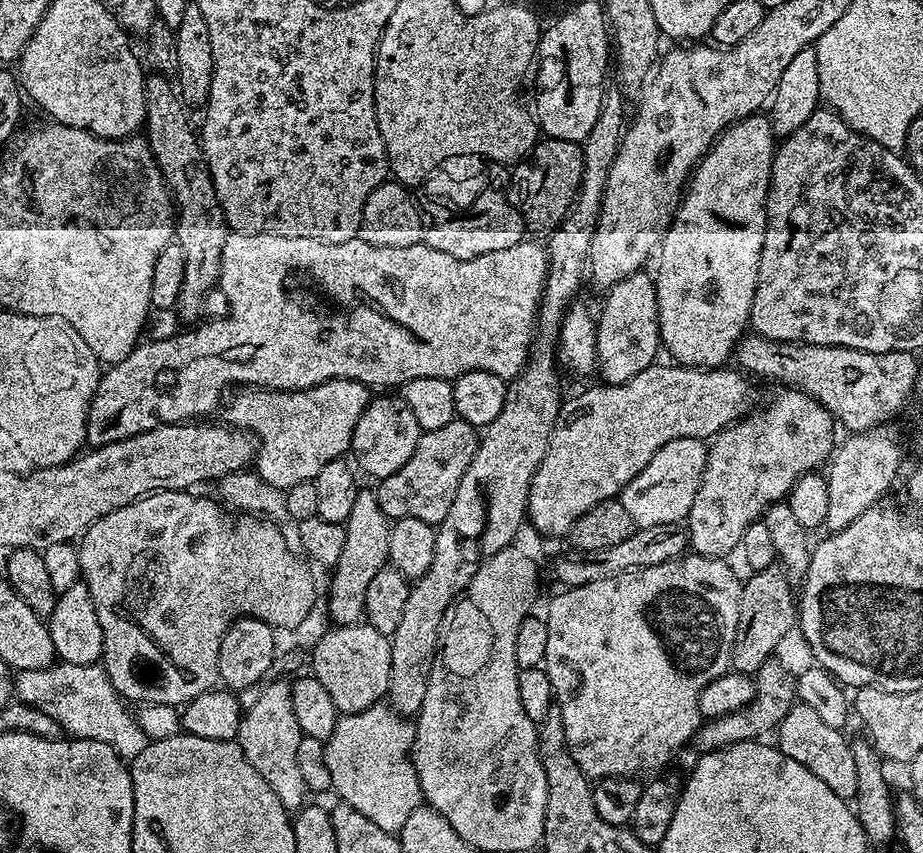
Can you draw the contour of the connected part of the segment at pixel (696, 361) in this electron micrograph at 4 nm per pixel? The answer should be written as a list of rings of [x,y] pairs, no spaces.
[[[757,114],[747,116],[745,120],[739,120],[737,124],[732,124],[716,139],[712,149],[700,159],[696,165],[695,172],[690,177],[690,183],[683,193],[680,207],[677,208],[675,217],[668,225],[668,231],[664,233],[663,240],[660,241],[658,249],[658,260],[660,265],[654,271],[656,282],[656,297],[658,298],[658,314],[660,315],[660,342],[661,345],[673,356],[671,359],[677,365],[686,368],[722,368],[733,359],[736,345],[740,343],[750,324],[750,310],[754,302],[754,290],[758,282],[758,266],[760,265],[760,255],[764,245],[764,231],[768,221],[768,187],[772,177],[772,158],[776,155],[778,147],[777,137],[772,134],[772,121],[767,115]]]

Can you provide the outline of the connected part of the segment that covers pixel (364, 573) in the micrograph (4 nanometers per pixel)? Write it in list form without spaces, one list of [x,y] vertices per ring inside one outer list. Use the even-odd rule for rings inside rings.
[[[357,491],[354,507],[350,509],[350,518],[344,525],[346,546],[336,567],[331,569],[332,585],[328,588],[328,616],[333,625],[358,624],[365,619],[366,590],[370,590],[370,581],[374,574],[389,563],[390,530],[392,525],[388,515],[382,510],[379,495],[375,491]]]

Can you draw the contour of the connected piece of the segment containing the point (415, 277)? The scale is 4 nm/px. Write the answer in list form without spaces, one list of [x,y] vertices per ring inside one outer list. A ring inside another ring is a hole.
[[[229,231],[226,238],[226,246],[222,246],[222,266],[220,267],[220,283],[218,287],[222,290],[222,294],[226,294],[226,302],[230,302],[230,310],[227,316],[222,320],[208,320],[204,322],[197,332],[188,332],[185,336],[180,336],[177,340],[152,340],[141,342],[132,349],[132,352],[126,358],[122,358],[122,362],[111,365],[101,375],[96,393],[92,400],[88,402],[88,425],[86,426],[86,440],[92,448],[101,448],[107,444],[113,444],[119,440],[126,438],[134,438],[143,432],[149,432],[155,428],[159,428],[161,424],[182,424],[185,422],[196,422],[201,418],[208,418],[212,411],[221,404],[225,399],[224,388],[228,388],[231,384],[240,384],[236,386],[251,386],[261,390],[271,390],[274,392],[297,392],[298,390],[306,390],[313,388],[319,384],[325,384],[327,380],[338,380],[347,382],[347,380],[357,380],[360,384],[373,384],[374,387],[380,388],[376,390],[392,390],[397,386],[403,386],[410,383],[414,378],[442,378],[443,380],[453,381],[456,377],[461,376],[463,372],[470,370],[486,370],[490,374],[498,374],[504,381],[511,382],[511,380],[524,369],[525,364],[528,363],[528,349],[532,346],[532,337],[536,332],[536,313],[540,311],[540,296],[544,293],[544,279],[548,277],[548,253],[543,247],[540,248],[536,244],[531,244],[531,239],[525,238],[520,243],[510,246],[510,250],[494,250],[494,254],[482,254],[478,258],[470,258],[463,260],[462,258],[454,258],[450,254],[442,254],[442,250],[434,250],[426,243],[411,244],[410,246],[402,246],[401,248],[383,248],[382,246],[370,246],[370,242],[361,240],[359,238],[351,240],[350,242],[338,242],[337,244],[327,244],[326,242],[318,242],[314,238],[286,238],[278,234],[242,234],[241,232]]]

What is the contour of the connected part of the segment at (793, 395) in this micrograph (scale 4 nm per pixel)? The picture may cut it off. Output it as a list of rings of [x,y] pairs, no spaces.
[[[784,386],[776,391],[780,392],[769,398],[765,408],[757,407],[744,419],[737,420],[717,436],[711,437],[702,482],[698,486],[698,494],[694,494],[686,521],[688,542],[695,555],[731,557],[731,552],[739,549],[748,527],[761,519],[772,505],[781,503],[804,475],[815,473],[820,468],[819,464],[827,465],[833,455],[838,440],[838,424],[832,413],[812,396],[796,388]]]

